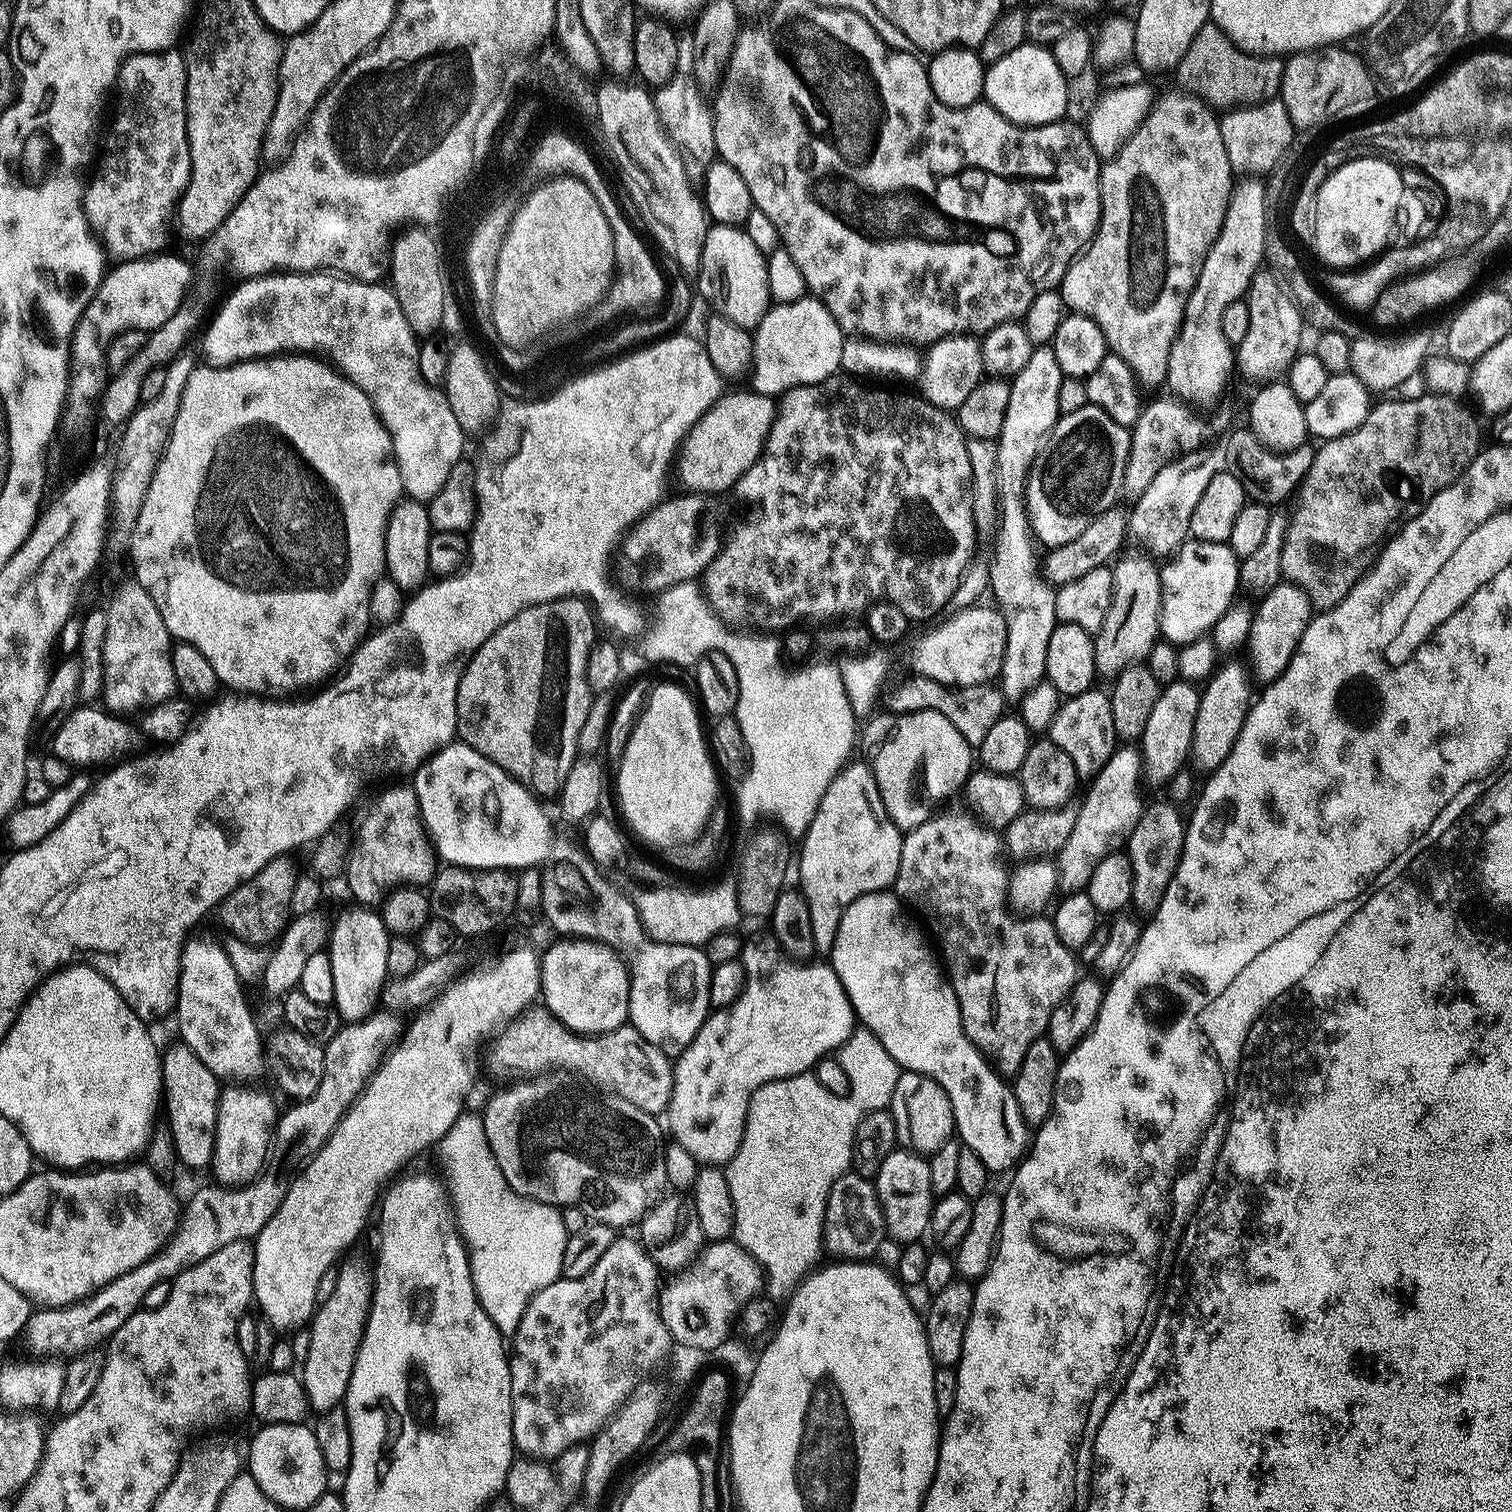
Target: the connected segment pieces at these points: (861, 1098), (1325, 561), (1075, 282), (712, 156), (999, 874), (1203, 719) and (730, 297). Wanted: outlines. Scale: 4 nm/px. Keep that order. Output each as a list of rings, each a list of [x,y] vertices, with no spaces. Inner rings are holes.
[[[857,1027],[848,1039],[852,1041],[852,1048],[848,1048],[848,1052],[838,1052],[838,1061],[841,1067],[848,1064],[846,1072],[852,1072],[849,1086],[856,1084],[856,1104],[848,1104],[848,1095],[836,1097],[818,1082],[814,1074],[808,1072],[763,1084],[750,1098],[742,1142],[734,1158],[724,1168],[726,1182],[730,1182],[730,1198],[734,1198],[732,1236],[756,1260],[762,1273],[763,1291],[768,1291],[767,1299],[772,1302],[787,1301],[801,1280],[813,1271],[814,1264],[803,1260],[796,1253],[796,1248],[824,1248],[826,1202],[834,1182],[852,1168],[854,1134],[858,1130],[858,1122],[862,1122],[860,1112],[864,1112],[864,1108],[872,1108],[872,1104],[887,1105],[894,1094],[894,1086],[898,1086],[902,1069],[900,1065],[892,1068],[896,1060],[890,1058],[890,1054],[884,1056],[886,1046],[874,1038],[869,1028]],[[868,1088],[880,1088],[880,1100],[876,1100],[876,1092],[868,1092]]]
[[[1423,395],[1413,400],[1381,399],[1384,400],[1381,404],[1380,401],[1373,403],[1366,422],[1362,422],[1358,430],[1342,434],[1342,438],[1323,441],[1320,448],[1315,449],[1312,465],[1304,475],[1304,482],[1298,492],[1300,506],[1296,514],[1294,512],[1291,515],[1282,548],[1283,579],[1289,584],[1297,584],[1310,598],[1313,609],[1338,606],[1338,602],[1350,594],[1352,587],[1368,571],[1374,553],[1393,531],[1392,523],[1396,519],[1399,521],[1405,514],[1409,517],[1417,516],[1421,505],[1428,504],[1434,494],[1454,483],[1482,451],[1480,424],[1475,414],[1464,405],[1463,399]]]
[[[1185,90],[1176,92],[1164,92],[1153,99],[1144,120],[1134,130],[1132,137],[1125,142],[1122,150],[1118,150],[1116,156],[1111,157],[1100,169],[1100,224],[1096,227],[1096,234],[1088,241],[1083,252],[1073,260],[1066,270],[1064,280],[1060,283],[1059,294],[1064,299],[1065,309],[1073,313],[1090,318],[1102,330],[1104,341],[1108,343],[1108,351],[1111,355],[1122,358],[1126,366],[1130,366],[1135,373],[1137,381],[1141,385],[1163,385],[1168,379],[1168,367],[1170,366],[1170,346],[1180,328],[1180,323],[1186,310],[1186,302],[1194,290],[1194,282],[1202,270],[1202,262],[1210,250],[1210,246],[1216,241],[1222,228],[1228,198],[1234,187],[1234,173],[1230,166],[1230,158],[1226,154],[1226,146],[1222,142],[1222,130],[1217,113],[1213,111],[1205,100]]]
[[[677,74],[659,85],[654,92],[659,118],[663,121],[674,146],[680,151],[680,157],[688,168],[688,175],[693,178],[703,177],[704,169],[717,159],[712,110],[709,101],[704,101],[700,91],[702,88],[695,75]]]
[[[937,811],[931,820],[904,836],[894,892],[917,917],[920,915],[928,920],[927,931],[940,939],[938,952],[958,998],[966,1034],[988,1057],[997,1072],[1012,1078],[1022,1066],[1022,1058],[1026,1058],[1030,1042],[1041,1039],[1047,1033],[1050,1014],[1054,1014],[1066,994],[1070,994],[1076,985],[1078,960],[1073,949],[1060,941],[1047,915],[1017,914],[1010,907],[1010,868],[1004,865],[1006,844],[1001,833],[971,811],[944,811]]]
[[[1236,660],[1230,661],[1229,664],[1221,663],[1203,685],[1198,718],[1194,720],[1190,756],[1200,767],[1205,768],[1205,773],[1215,772],[1218,766],[1222,766],[1222,762],[1226,762],[1226,758],[1230,758],[1230,750],[1234,750],[1234,742],[1238,734],[1242,734],[1242,726],[1254,703],[1254,680],[1249,669],[1245,668]]]
[[[713,223],[702,246],[702,276],[708,279],[708,288],[716,299],[719,315],[749,330],[755,329],[770,307],[768,283],[766,282],[765,253],[750,242],[743,227]]]

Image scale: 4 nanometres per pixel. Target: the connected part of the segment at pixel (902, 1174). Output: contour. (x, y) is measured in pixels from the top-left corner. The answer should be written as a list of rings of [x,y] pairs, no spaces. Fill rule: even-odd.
[[[911,1150],[891,1152],[886,1162],[882,1162],[882,1170],[878,1170],[874,1183],[887,1235],[901,1246],[917,1243],[921,1239],[920,1235],[929,1231],[928,1223],[934,1203],[928,1160]]]

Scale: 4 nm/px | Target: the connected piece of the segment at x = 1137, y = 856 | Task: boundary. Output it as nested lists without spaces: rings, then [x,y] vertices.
[[[1161,798],[1145,807],[1144,813],[1138,818],[1132,833],[1128,835],[1126,851],[1132,869],[1134,870],[1134,890],[1132,891],[1132,904],[1145,914],[1151,914],[1156,911],[1156,907],[1162,902],[1166,894],[1166,886],[1170,886],[1170,878],[1174,878],[1174,870],[1178,870],[1178,862],[1182,858],[1184,849],[1184,830],[1186,827],[1186,816],[1177,805]]]

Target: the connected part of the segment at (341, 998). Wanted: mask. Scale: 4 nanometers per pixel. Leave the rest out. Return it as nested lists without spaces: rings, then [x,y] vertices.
[[[368,906],[344,908],[330,924],[326,951],[330,958],[330,970],[334,974],[334,998],[332,1004],[341,1021],[365,1020],[371,1016],[379,994],[389,979],[386,966],[386,950],[390,933],[379,911]]]

